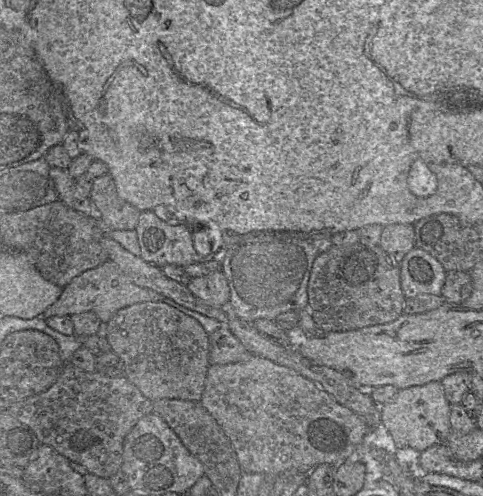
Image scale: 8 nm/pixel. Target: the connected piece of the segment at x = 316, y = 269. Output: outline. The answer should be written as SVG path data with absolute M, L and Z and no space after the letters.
M356 242L347 246L332 245L315 258L307 286L308 306L318 329L324 333L360 329L394 321L402 313L406 297L400 281L400 263L379 246L366 246Z

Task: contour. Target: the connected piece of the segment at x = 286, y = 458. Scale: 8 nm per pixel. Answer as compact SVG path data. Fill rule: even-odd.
M258 356L237 363L211 364L200 403L229 438L245 473L278 476L288 470L297 470L308 475L320 464L339 466L355 453L369 431L361 417L340 405L313 381Z

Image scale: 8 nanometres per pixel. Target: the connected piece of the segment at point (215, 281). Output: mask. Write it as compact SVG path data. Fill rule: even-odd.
M221 269L191 278L187 287L195 297L212 307L221 307L229 302L230 288Z

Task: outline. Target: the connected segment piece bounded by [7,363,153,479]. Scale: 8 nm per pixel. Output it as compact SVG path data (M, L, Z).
M65 363L55 383L46 391L7 405L8 412L27 425L41 444L51 446L69 461L86 468L88 473L110 478L120 471L123 442L137 421L152 413L153 402L142 395L124 375L109 377L97 371L86 372Z

